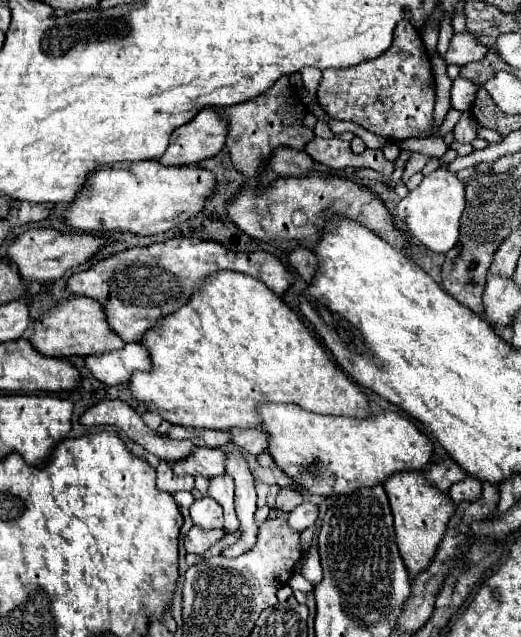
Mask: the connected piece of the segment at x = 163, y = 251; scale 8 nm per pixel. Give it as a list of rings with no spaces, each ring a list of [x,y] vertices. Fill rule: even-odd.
[[[180,236],[150,244],[148,248],[130,248],[100,260],[96,266],[74,274],[68,280],[68,288],[76,296],[96,298],[102,304],[112,330],[124,342],[140,342],[162,318],[188,304],[192,294],[200,290],[202,282],[220,270],[250,274],[276,294],[284,294],[292,284],[290,270],[268,252],[232,252],[212,240]]]

